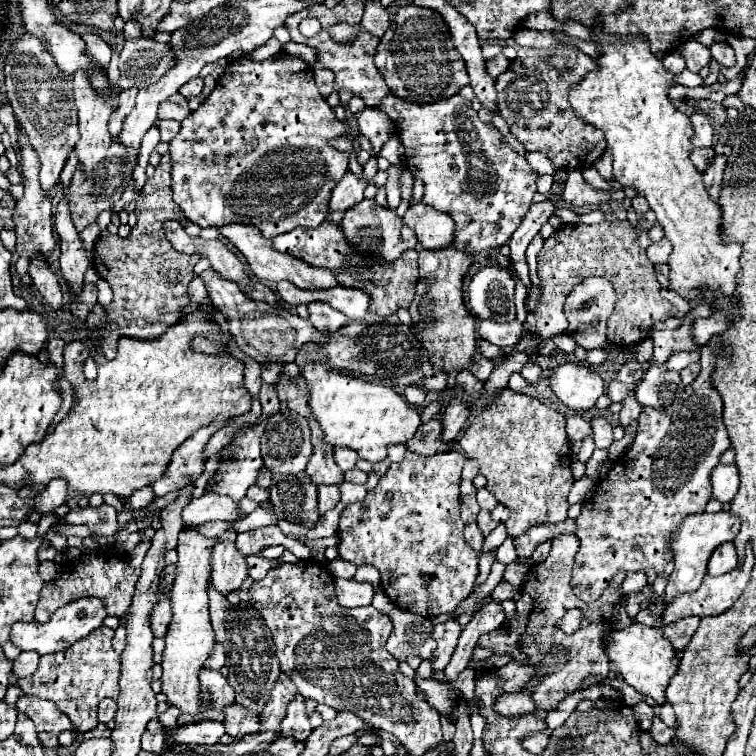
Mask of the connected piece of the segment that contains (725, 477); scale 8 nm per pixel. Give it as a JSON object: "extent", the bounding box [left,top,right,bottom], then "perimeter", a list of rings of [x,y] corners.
{"extent":[712,464,740,504],"perimeter":[[[718,464],[712,472],[712,498],[722,504],[728,504],[738,492],[738,482],[740,480],[734,464]]]}

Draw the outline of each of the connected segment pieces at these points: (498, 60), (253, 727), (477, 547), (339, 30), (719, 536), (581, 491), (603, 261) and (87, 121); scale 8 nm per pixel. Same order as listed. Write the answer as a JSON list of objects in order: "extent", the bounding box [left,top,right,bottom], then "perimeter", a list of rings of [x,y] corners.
[{"extent":[486,54,508,78],"perimeter":[[[498,54],[496,58],[492,58],[492,60],[488,60],[486,62],[486,70],[488,70],[488,74],[492,76],[492,78],[498,78],[506,68],[508,68],[508,60],[504,58],[504,54]]]},{"extent":[224,702,260,738],"perimeter":[[[234,702],[234,704],[228,704],[224,706],[224,728],[226,728],[226,734],[230,734],[232,738],[242,738],[244,734],[254,734],[260,730],[260,716],[256,716],[254,712],[246,710],[242,704]]]},{"extent":[464,524,484,554],"perimeter":[[[466,524],[464,528],[464,540],[472,546],[472,550],[476,554],[482,554],[482,546],[484,546],[484,534],[480,532],[480,528],[476,524]]]},{"extent":[329,22,358,44],"perimeter":[[[340,22],[340,24],[336,24],[336,26],[329,29],[329,34],[334,38],[334,40],[336,40],[336,42],[349,44],[354,41],[354,38],[356,38],[358,28]]]},{"extent":[664,510,740,608],"perimeter":[[[722,510],[718,514],[706,514],[706,512],[702,512],[702,514],[690,514],[690,516],[684,518],[684,522],[680,524],[680,528],[670,538],[670,550],[674,554],[674,572],[670,574],[668,584],[666,584],[664,608],[678,594],[694,592],[700,586],[702,578],[706,576],[706,564],[708,564],[708,558],[714,552],[714,548],[718,544],[734,540],[734,536],[736,536],[738,530],[740,530],[740,522],[736,520],[736,516],[728,516],[728,510]]]},{"extent":[568,478,594,504],"perimeter":[[[580,478],[574,482],[570,494],[568,494],[568,504],[576,504],[576,502],[584,502],[588,500],[588,496],[594,490],[594,482],[590,478]]]},{"extent":[536,220,672,356],"perimeter":[[[628,220],[604,224],[566,224],[552,238],[548,238],[538,256],[538,276],[542,280],[542,298],[536,307],[536,333],[541,339],[539,354],[550,356],[552,336],[564,333],[568,322],[563,311],[568,293],[588,276],[602,276],[614,284],[618,294],[616,312],[610,316],[610,340],[616,346],[632,346],[642,342],[652,326],[672,316],[672,304],[662,298],[660,284],[652,262],[646,258],[646,248],[652,244],[646,230],[638,224],[634,230]]]},{"extent":[74,72,112,174],"perimeter":[[[76,72],[74,76],[74,100],[78,108],[78,128],[80,128],[80,140],[74,150],[84,172],[92,174],[96,166],[106,160],[106,152],[112,142],[112,136],[108,132],[108,118],[112,112],[108,110],[108,104],[96,98],[96,92],[88,88],[84,72]]]}]

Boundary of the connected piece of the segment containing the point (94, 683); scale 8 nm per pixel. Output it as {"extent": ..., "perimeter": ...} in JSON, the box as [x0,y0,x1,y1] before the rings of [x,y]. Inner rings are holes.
{"extent":[18,626,120,732],"perimeter":[[[100,626],[96,632],[90,632],[80,640],[80,644],[72,644],[64,652],[56,652],[56,656],[42,656],[40,666],[32,676],[20,678],[18,686],[28,696],[38,696],[54,702],[64,714],[70,716],[74,730],[86,732],[96,728],[98,724],[98,702],[106,696],[116,698],[120,692],[120,654],[112,648],[114,630]]]}

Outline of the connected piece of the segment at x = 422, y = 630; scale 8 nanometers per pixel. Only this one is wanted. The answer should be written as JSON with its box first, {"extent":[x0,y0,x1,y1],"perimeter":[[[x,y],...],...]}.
{"extent":[386,606,436,662],"perimeter":[[[396,606],[388,608],[386,614],[392,618],[394,624],[386,648],[398,662],[406,660],[408,656],[420,656],[420,658],[432,656],[436,648],[436,640],[432,638],[430,618],[404,612]]]}

